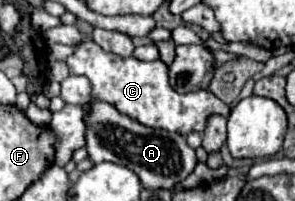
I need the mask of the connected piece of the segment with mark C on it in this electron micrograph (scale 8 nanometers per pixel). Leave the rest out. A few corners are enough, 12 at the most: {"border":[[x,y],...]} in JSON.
{"border":[[85,39],[67,59],[93,97],[147,127],[187,135],[229,107],[177,93],[161,59],[139,61]]}

